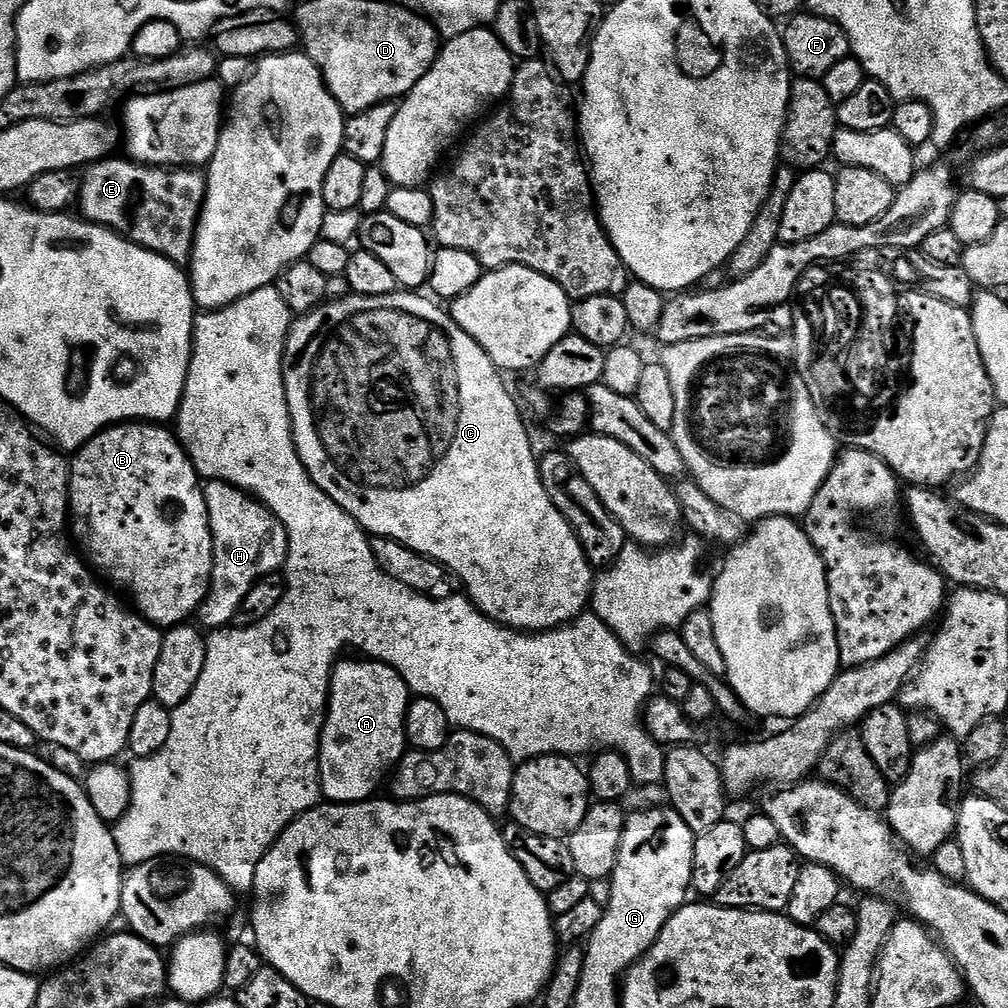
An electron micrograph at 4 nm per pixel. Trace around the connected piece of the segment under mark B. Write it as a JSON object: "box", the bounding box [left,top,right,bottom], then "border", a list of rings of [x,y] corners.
{"box":[68,422,212,630],"border":[[[125,422],[104,429],[89,444],[85,444],[83,448],[73,455],[76,457],[71,457],[70,479],[68,482],[70,532],[78,545],[79,551],[86,557],[87,563],[113,589],[121,588],[121,590],[116,590],[121,593],[128,592],[129,597],[127,596],[127,599],[129,601],[131,601],[130,599],[133,600],[131,603],[134,605],[135,611],[143,616],[149,624],[155,624],[161,630],[174,628],[177,624],[191,621],[199,613],[200,604],[208,597],[208,587],[212,585],[212,531],[208,521],[202,477],[196,473],[196,468],[192,465],[192,460],[180,444],[177,433],[172,430],[167,432],[164,428],[167,427],[156,422]]]}

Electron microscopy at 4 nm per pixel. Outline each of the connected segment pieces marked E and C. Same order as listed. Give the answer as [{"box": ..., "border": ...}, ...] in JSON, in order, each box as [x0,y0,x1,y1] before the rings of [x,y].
[{"box":[78,158,208,266],"border":[[[105,158],[87,165],[82,176],[82,191],[78,205],[83,219],[103,228],[109,228],[111,232],[125,236],[130,243],[142,246],[170,262],[181,266],[191,265],[192,251],[196,246],[196,231],[200,226],[200,216],[204,212],[204,203],[208,194],[207,175],[192,166],[170,168],[137,164],[131,158],[116,159]]]},{"box":[284,290,594,634],"border":[[[398,290],[394,294],[379,296],[378,298],[353,294],[347,296],[344,300],[325,302],[319,308],[315,308],[312,312],[307,312],[305,316],[299,317],[293,323],[292,329],[288,331],[288,345],[284,348],[284,389],[286,390],[288,413],[292,419],[292,437],[294,438],[294,446],[298,450],[298,458],[304,463],[304,469],[308,471],[308,477],[334,503],[342,506],[342,510],[346,510],[346,514],[350,514],[350,518],[354,518],[359,522],[360,527],[365,532],[372,536],[385,536],[391,540],[396,540],[399,544],[404,544],[410,550],[414,550],[418,554],[422,554],[426,558],[430,558],[434,562],[441,564],[442,567],[452,573],[453,577],[459,583],[461,580],[465,588],[463,588],[463,591],[483,616],[489,616],[497,624],[502,624],[506,628],[527,630],[532,634],[539,633],[541,630],[555,630],[561,626],[571,624],[577,617],[585,615],[586,609],[589,607],[594,589],[594,569],[592,563],[586,558],[586,554],[582,550],[582,546],[578,542],[574,530],[568,525],[566,518],[562,518],[562,514],[556,509],[554,502],[550,502],[550,494],[546,494],[546,490],[542,486],[538,452],[532,449],[532,440],[528,437],[528,428],[524,425],[523,418],[520,417],[520,408],[516,405],[515,398],[508,393],[508,388],[504,385],[503,378],[505,379],[505,377],[502,375],[501,369],[496,367],[495,362],[486,354],[486,350],[482,350],[482,346],[478,346],[478,342],[474,342],[474,338],[470,338],[470,334],[466,334],[452,321],[451,315],[445,309],[444,312],[440,309],[443,307],[435,299],[429,298],[427,295],[425,295],[426,297],[420,295],[424,294],[417,294],[412,290]]]}]

